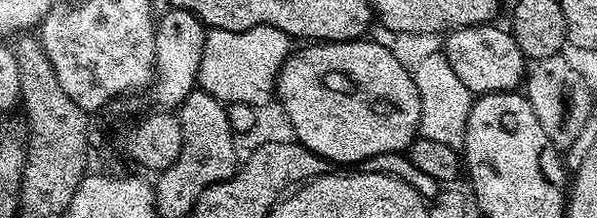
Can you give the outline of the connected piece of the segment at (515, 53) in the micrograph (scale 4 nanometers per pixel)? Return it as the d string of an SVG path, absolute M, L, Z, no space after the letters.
M497 23L468 25L454 29L444 38L443 52L459 80L473 95L483 93L508 93L526 80L527 58L525 52L515 43L508 28L500 29Z

